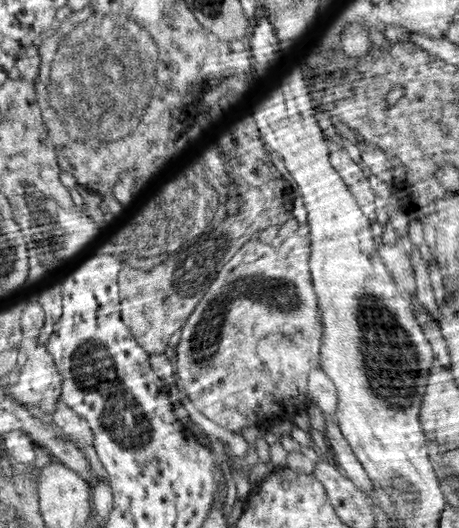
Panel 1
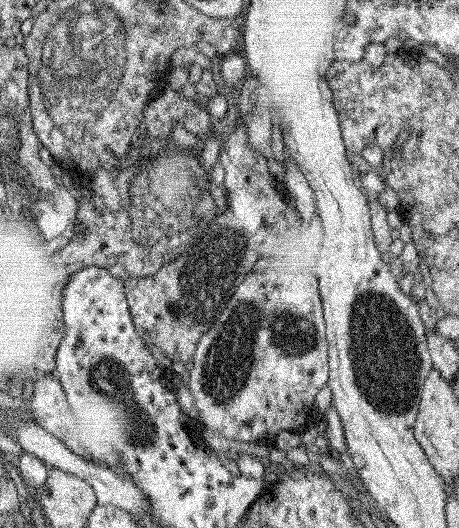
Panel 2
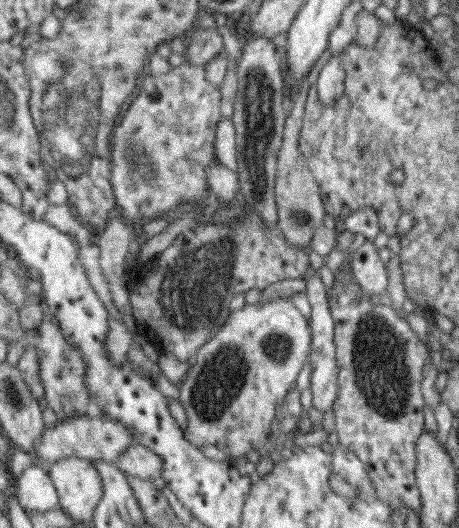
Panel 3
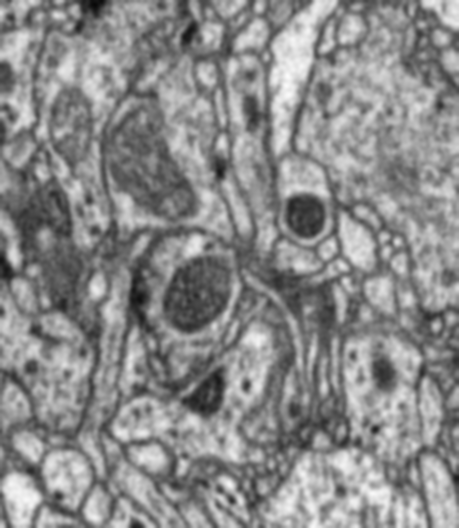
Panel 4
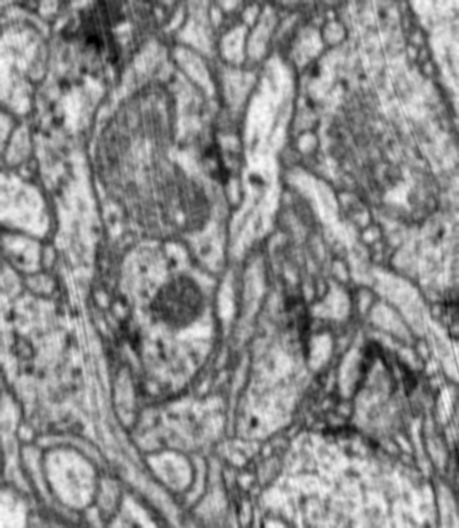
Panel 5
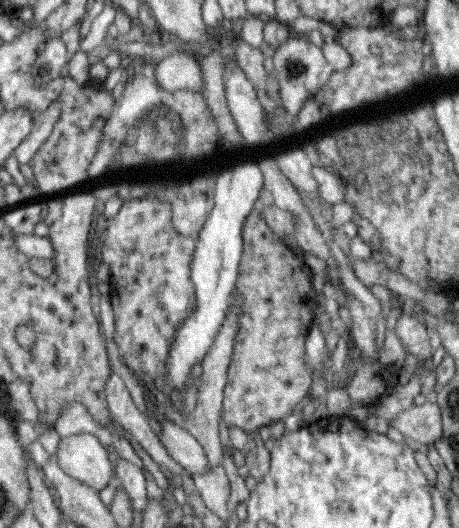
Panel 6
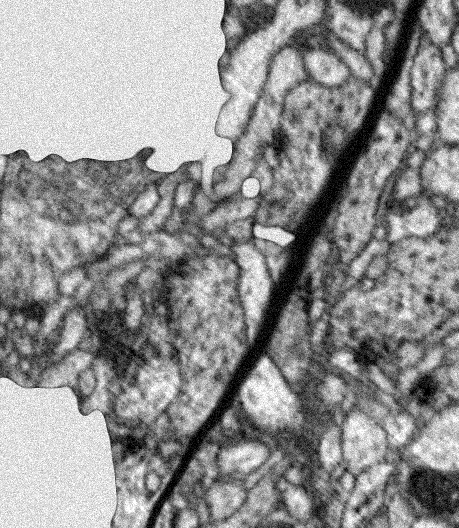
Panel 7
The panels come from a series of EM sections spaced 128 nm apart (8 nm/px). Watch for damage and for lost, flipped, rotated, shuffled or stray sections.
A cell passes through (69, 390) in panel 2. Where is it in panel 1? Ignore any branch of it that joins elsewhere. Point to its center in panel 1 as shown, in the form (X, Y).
(163, 484)

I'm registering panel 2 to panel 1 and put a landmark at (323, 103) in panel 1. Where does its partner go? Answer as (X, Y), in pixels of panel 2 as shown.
(350, 125)

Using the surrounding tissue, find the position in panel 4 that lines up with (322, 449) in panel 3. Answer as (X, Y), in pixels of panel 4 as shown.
(328, 460)

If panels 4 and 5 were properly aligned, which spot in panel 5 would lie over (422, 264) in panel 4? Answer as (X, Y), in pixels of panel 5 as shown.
(421, 263)

